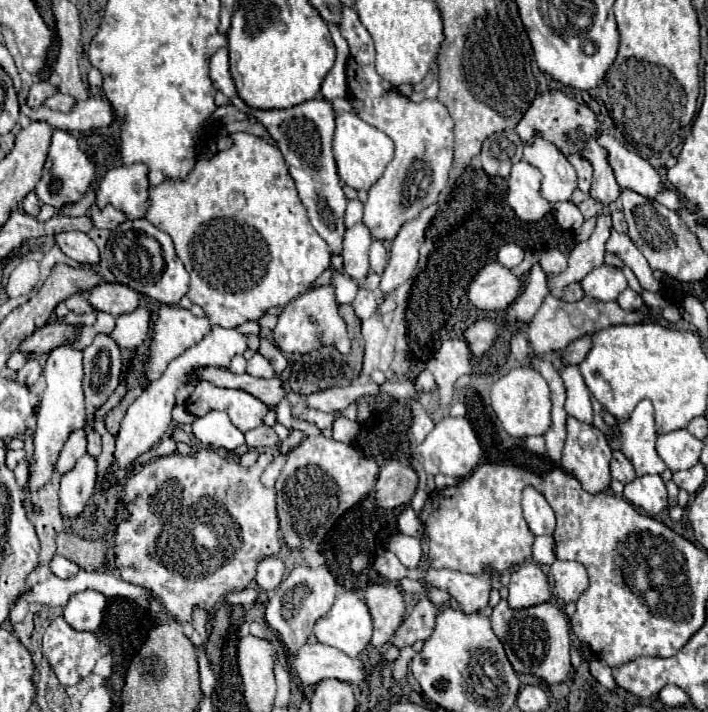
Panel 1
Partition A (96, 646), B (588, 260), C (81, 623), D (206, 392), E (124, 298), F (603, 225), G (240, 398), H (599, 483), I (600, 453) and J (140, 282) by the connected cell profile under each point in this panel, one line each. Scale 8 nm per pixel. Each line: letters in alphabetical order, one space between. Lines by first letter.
A
B F
C
D G
E
H I
J

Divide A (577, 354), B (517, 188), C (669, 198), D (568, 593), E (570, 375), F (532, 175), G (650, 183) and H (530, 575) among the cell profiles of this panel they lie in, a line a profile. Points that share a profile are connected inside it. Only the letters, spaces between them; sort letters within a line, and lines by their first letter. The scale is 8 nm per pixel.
A
B F
C
D
E
G
H

